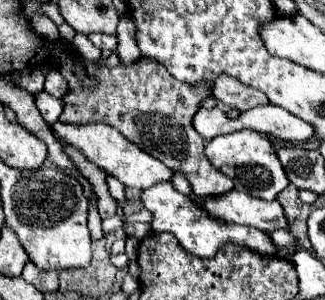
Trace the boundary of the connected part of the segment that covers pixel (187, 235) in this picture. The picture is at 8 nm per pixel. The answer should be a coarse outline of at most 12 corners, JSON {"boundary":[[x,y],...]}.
{"boundary":[[170,183],[140,193],[153,233],[210,259],[224,243],[272,255],[254,227],[222,223]]}

